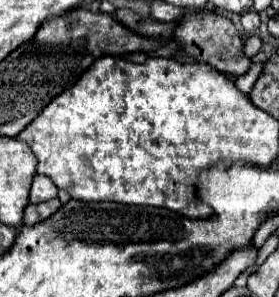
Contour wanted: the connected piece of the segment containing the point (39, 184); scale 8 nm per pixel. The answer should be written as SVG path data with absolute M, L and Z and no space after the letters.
M35 175L33 185L31 185L31 197L29 197L29 201L31 201L31 203L43 203L43 201L55 199L57 193L59 193L59 191L57 191L57 187L51 183L49 177L45 177L45 175Z

